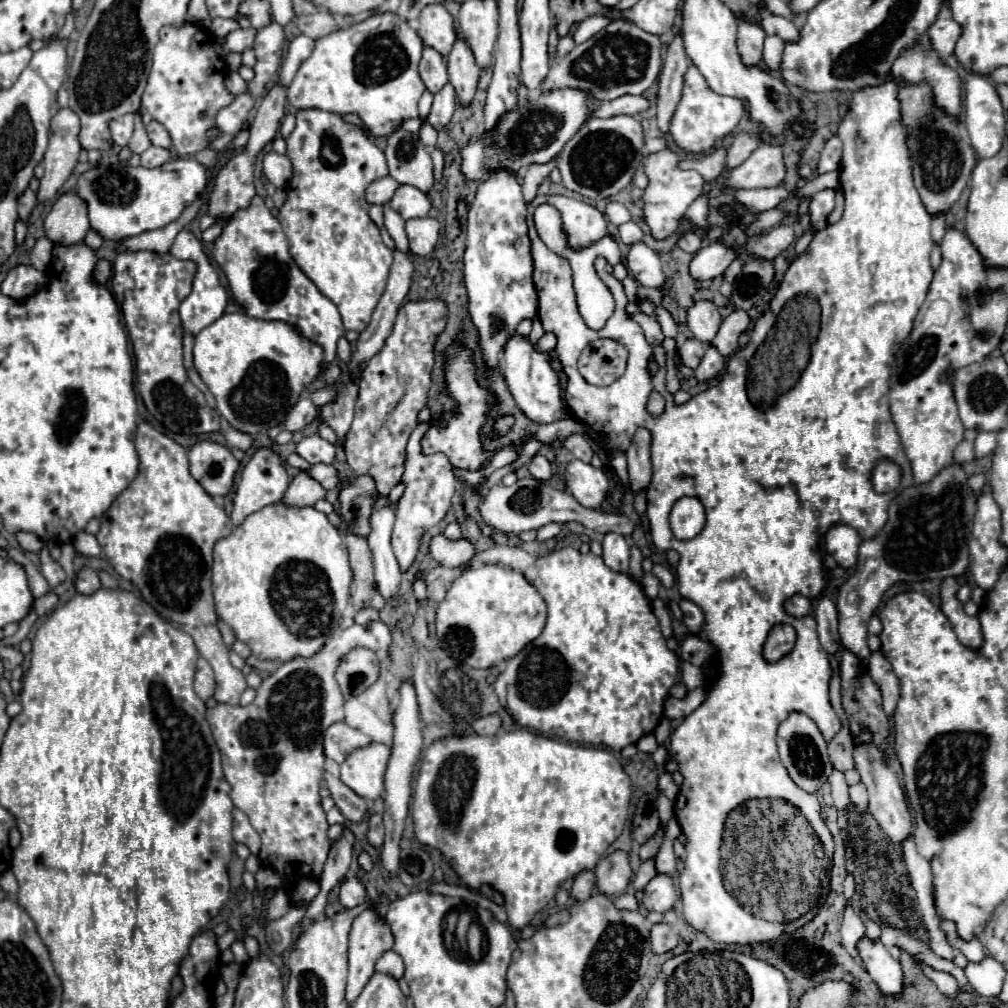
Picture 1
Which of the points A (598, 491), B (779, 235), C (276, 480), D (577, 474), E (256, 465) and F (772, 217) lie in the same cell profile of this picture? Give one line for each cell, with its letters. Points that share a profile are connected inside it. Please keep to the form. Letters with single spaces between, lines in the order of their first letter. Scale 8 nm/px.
A D
B
C E
F

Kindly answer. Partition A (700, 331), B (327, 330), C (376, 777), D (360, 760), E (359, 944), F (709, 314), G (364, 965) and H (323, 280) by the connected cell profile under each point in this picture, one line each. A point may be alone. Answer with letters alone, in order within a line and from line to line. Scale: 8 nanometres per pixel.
A F
B
C D
E G
H

